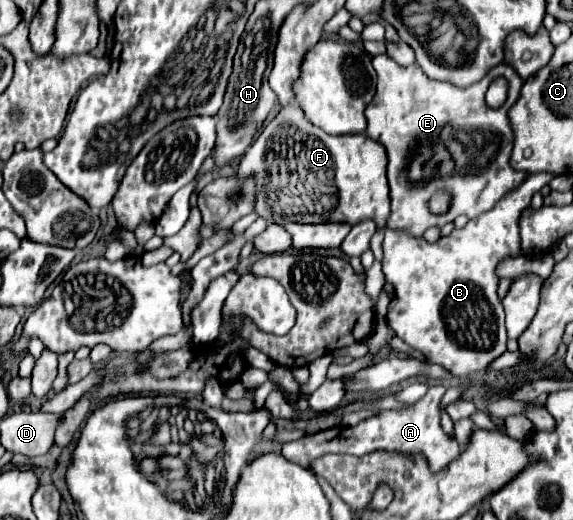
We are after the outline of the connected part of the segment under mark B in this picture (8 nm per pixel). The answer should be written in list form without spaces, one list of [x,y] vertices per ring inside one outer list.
[[[530,174],[490,212],[468,220],[464,228],[454,228],[436,242],[386,228],[382,270],[386,280],[394,284],[394,298],[386,318],[398,338],[424,352],[428,362],[444,366],[454,376],[486,370],[490,360],[506,352],[508,336],[504,308],[496,292],[496,264],[506,256],[520,256],[518,218],[530,206],[532,194],[552,178],[554,174]]]

